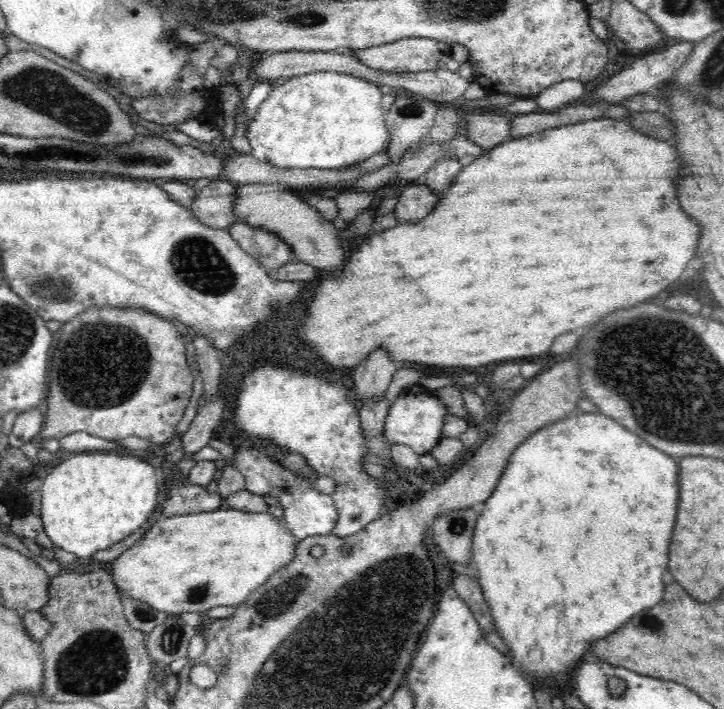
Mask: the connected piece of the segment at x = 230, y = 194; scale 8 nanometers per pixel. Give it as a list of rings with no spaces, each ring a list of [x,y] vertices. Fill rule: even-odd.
[[[213,180],[208,186],[196,192],[190,211],[206,226],[227,229],[236,222],[234,202],[237,185],[226,180]]]

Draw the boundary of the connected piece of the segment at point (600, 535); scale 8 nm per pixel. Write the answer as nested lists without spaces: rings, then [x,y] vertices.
[[[577,411],[574,414],[580,416],[570,416],[566,420],[558,420],[548,428],[540,428],[538,434],[528,436],[528,440],[514,450],[492,496],[478,508],[479,518],[471,548],[471,563],[478,570],[477,581],[488,603],[496,633],[502,637],[502,641],[508,647],[512,666],[523,676],[528,676],[526,679],[529,682],[537,685],[544,678],[571,674],[574,666],[582,662],[584,652],[590,648],[590,644],[598,642],[598,638],[614,634],[638,612],[652,608],[662,600],[666,588],[664,572],[668,564],[668,548],[670,548],[670,540],[676,524],[678,500],[680,500],[677,459],[648,444],[640,436],[628,432],[622,424],[612,422],[612,418],[602,413],[582,414]]]

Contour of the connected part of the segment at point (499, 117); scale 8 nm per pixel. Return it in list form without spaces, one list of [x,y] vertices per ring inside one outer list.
[[[473,114],[466,117],[468,132],[466,136],[476,145],[493,149],[510,137],[510,118],[502,114]]]

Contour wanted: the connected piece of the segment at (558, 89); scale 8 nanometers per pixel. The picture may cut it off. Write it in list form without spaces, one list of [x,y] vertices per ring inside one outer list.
[[[564,80],[542,90],[534,99],[541,112],[543,110],[554,111],[581,101],[582,94],[584,94],[584,83],[582,81]]]

